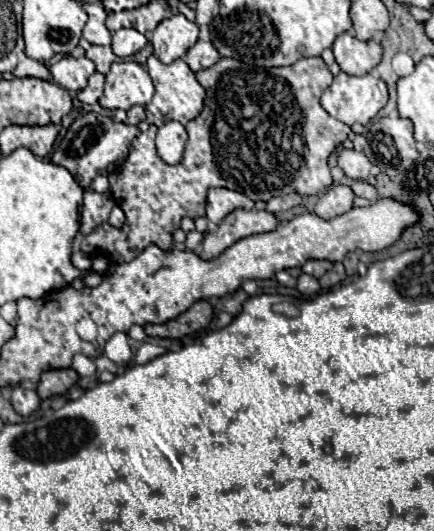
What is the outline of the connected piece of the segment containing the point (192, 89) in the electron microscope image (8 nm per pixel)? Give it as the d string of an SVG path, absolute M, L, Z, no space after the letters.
M148 57L146 61L146 69L154 81L154 99L152 103L162 111L162 115L166 119L174 119L174 121L180 121L182 125L186 125L188 121L196 119L204 107L204 97L206 97L206 89L196 81L194 77L194 71L188 67L186 61L182 59L176 59L172 61L170 65L162 63L158 57Z

